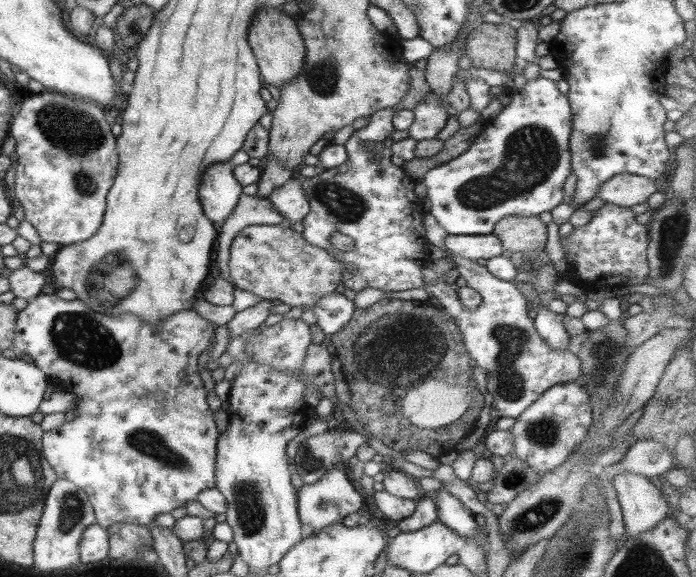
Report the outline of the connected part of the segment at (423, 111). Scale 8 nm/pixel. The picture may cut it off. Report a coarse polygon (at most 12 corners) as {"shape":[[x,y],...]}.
{"shape":[[429,92],[412,109],[407,132],[413,140],[433,138],[449,115]]}

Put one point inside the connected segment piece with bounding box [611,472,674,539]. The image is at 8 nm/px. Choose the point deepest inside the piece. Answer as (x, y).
(642, 505)

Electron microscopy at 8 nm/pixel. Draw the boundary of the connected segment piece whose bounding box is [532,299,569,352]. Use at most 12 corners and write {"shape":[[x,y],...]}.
{"shape":[[542,299],[535,331],[552,350],[564,352],[569,336],[563,316],[546,310]]}

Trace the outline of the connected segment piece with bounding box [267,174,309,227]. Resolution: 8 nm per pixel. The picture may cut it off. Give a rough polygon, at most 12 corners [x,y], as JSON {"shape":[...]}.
{"shape":[[295,174],[268,194],[287,227],[301,222],[309,202]]}

